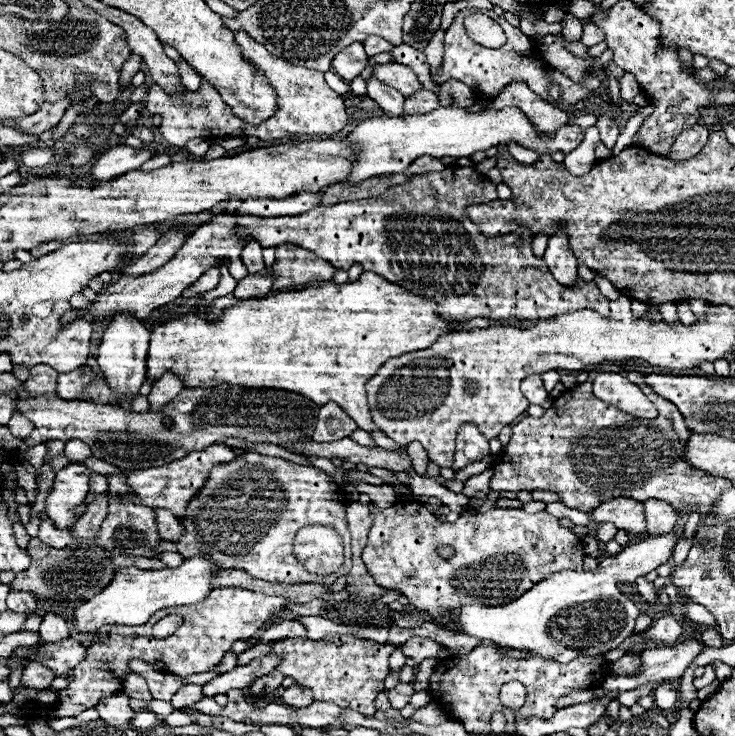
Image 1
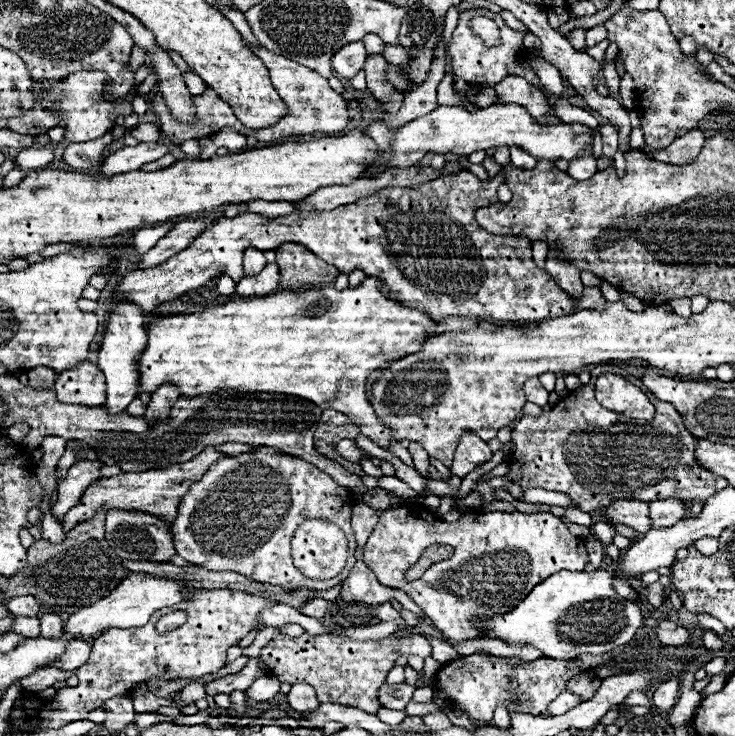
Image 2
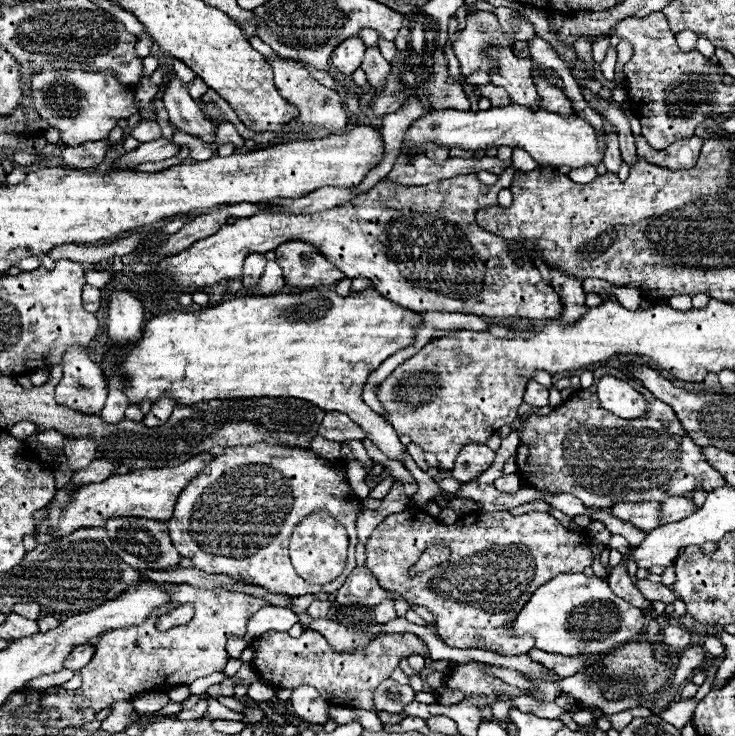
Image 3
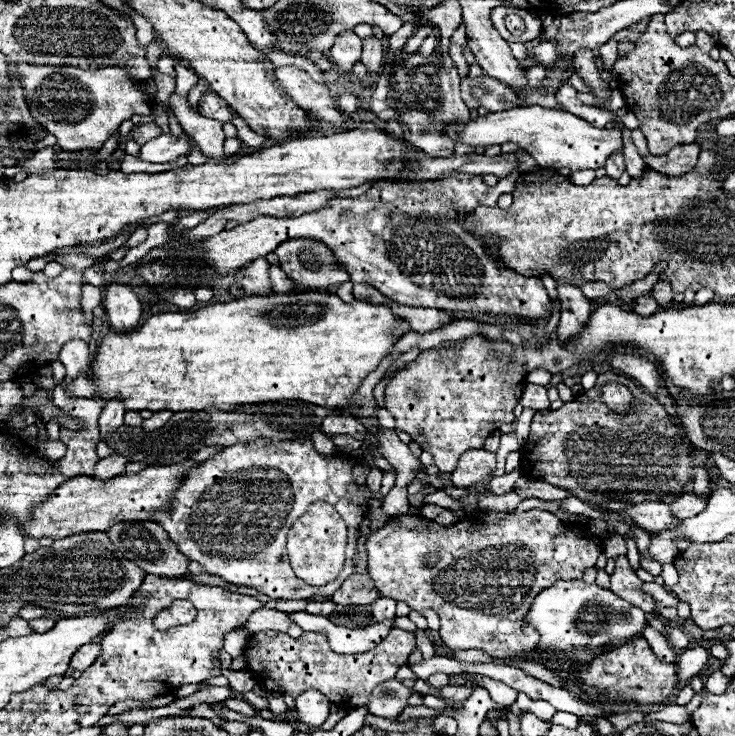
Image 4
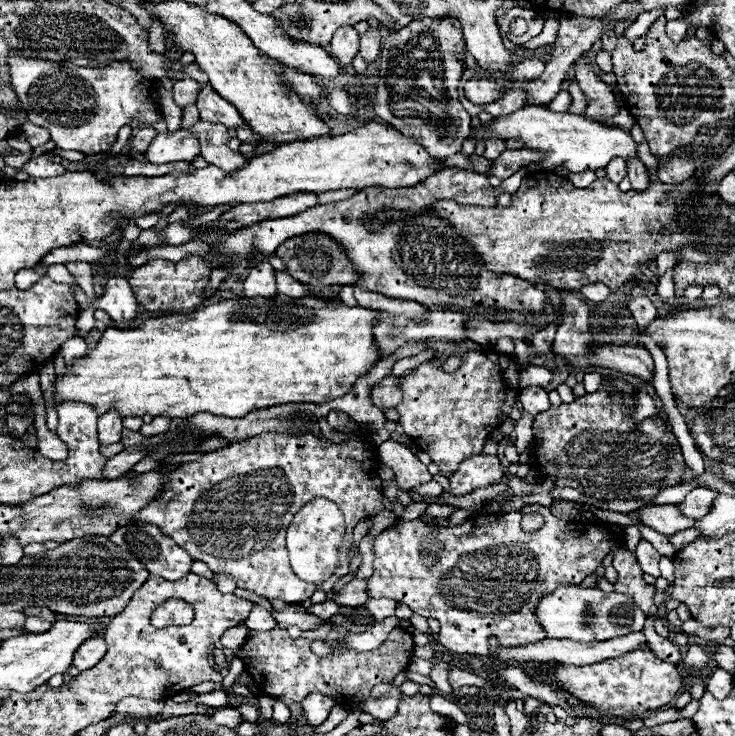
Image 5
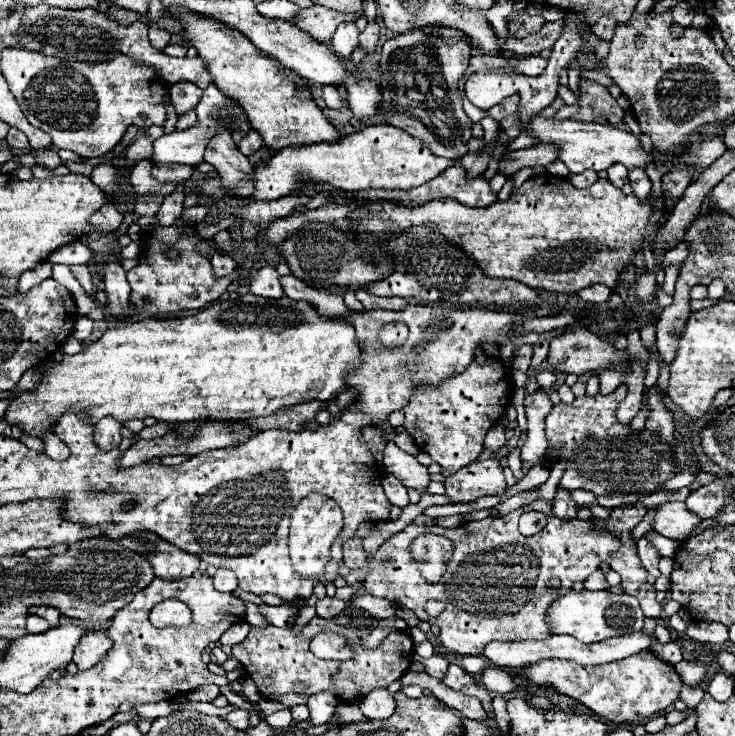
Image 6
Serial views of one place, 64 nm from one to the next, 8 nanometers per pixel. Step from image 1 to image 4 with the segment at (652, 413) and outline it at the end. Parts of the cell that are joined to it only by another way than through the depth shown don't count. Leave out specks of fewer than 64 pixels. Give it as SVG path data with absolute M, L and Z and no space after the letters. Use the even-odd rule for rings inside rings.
M608 382L606 386L602 386L602 400L608 408L614 408L614 412L628 414L634 398L626 386L618 382Z

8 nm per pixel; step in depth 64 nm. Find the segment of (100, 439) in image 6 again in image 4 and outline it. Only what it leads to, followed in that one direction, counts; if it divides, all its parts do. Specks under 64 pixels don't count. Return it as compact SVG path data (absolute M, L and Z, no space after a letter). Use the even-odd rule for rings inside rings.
M110 400L106 402L106 406L102 408L100 414L100 436L106 440L110 436L116 434L116 428L120 428L124 424L124 406L122 400Z

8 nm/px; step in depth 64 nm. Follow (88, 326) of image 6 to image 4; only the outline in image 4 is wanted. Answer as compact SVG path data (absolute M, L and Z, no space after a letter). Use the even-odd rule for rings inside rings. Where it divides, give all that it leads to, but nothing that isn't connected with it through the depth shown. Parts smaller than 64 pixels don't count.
M84 280L84 284L82 284L82 312L84 312L84 316L86 316L88 322L94 320L92 310L94 310L96 306L100 306L100 300L102 300L100 288L96 288L96 286L92 286L92 284L88 284L88 282Z

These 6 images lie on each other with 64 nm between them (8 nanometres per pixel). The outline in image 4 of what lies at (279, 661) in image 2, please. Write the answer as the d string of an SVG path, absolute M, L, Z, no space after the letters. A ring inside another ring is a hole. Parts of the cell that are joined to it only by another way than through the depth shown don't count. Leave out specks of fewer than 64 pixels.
M392 628L390 634L384 638L384 642L380 642L380 646L376 646L370 652L364 654L336 654L328 648L328 638L322 632L304 632L298 640L290 638L286 632L258 632L252 634L248 644L246 644L246 670L252 672L252 678L256 680L258 686L262 686L264 690L272 692L272 694L290 694L292 698L298 698L302 692L306 690L320 690L322 694L328 696L330 702L338 704L338 706L366 706L370 692L376 684L382 684L386 680L392 680L394 674L398 672L400 666L404 666L408 662L408 656L416 650L416 638L412 632L406 630L398 630Z

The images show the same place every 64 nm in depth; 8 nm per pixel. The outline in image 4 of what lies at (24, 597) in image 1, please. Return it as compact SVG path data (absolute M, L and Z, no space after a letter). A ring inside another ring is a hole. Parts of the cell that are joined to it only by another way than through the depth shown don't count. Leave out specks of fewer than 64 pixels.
M40 606L20 608L20 618L24 618L24 620L34 620L34 618L42 618L42 616L46 616L46 610L40 608Z

